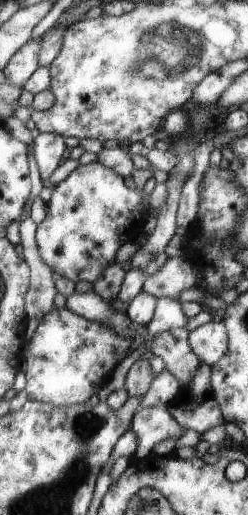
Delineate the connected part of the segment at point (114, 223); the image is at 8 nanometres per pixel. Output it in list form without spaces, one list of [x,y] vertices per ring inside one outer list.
[[[97,161],[77,165],[67,178],[52,187],[51,196],[46,202],[46,216],[36,226],[34,237],[41,260],[53,273],[68,278],[74,284],[77,281],[92,283],[107,265],[115,263],[115,252],[122,244],[137,240],[148,216],[142,203],[142,188],[151,176],[154,174],[145,168],[133,167],[127,176],[121,176]]]

